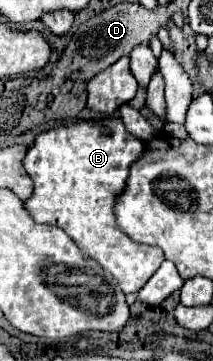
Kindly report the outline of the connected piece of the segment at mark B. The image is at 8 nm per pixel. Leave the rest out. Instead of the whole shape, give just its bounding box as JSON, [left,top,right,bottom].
[24,116,164,294]

